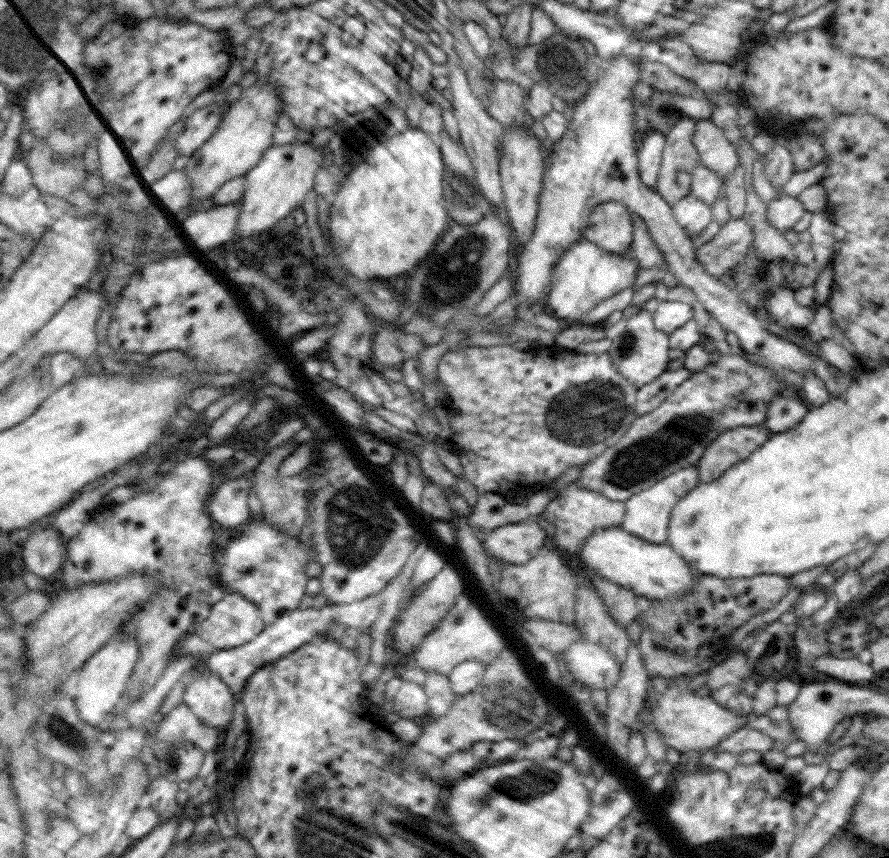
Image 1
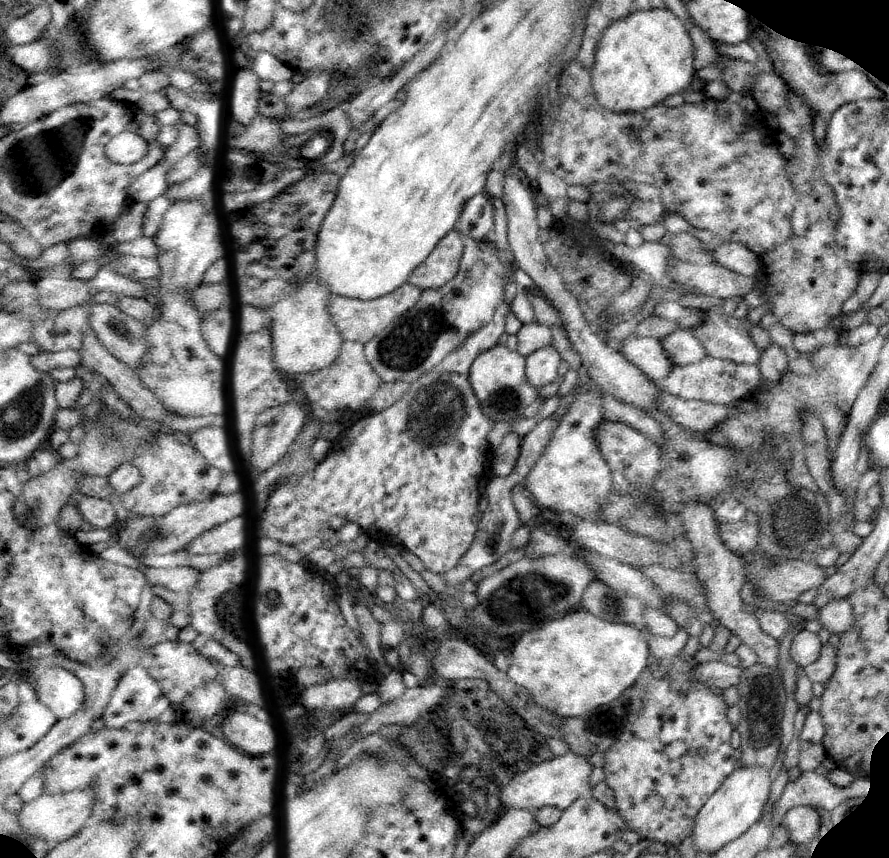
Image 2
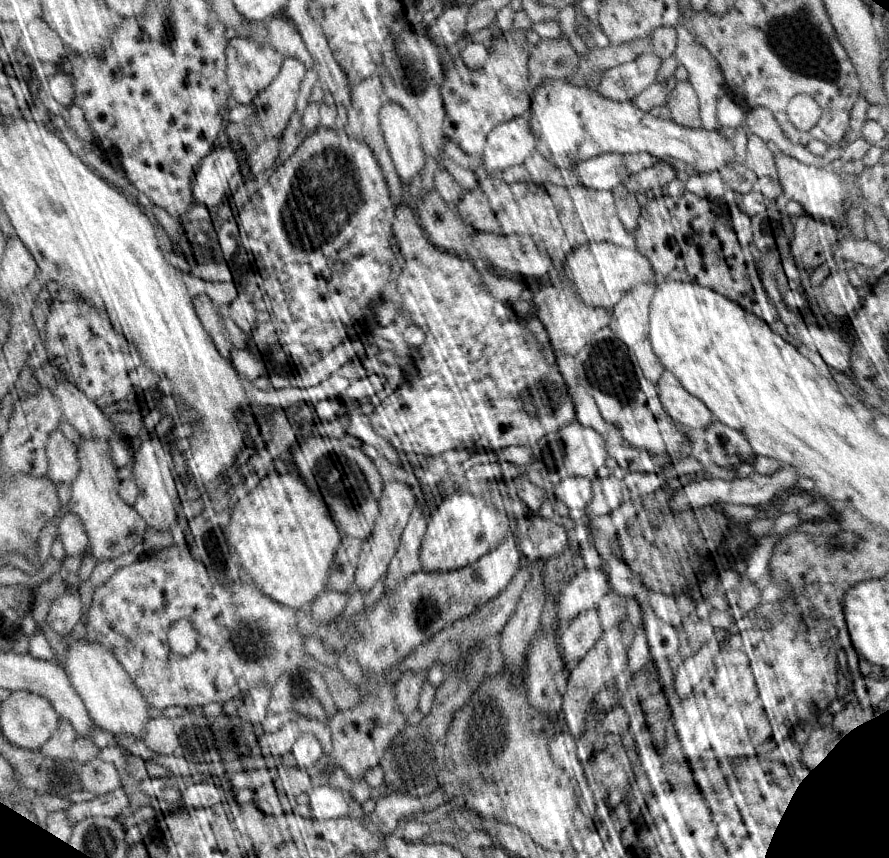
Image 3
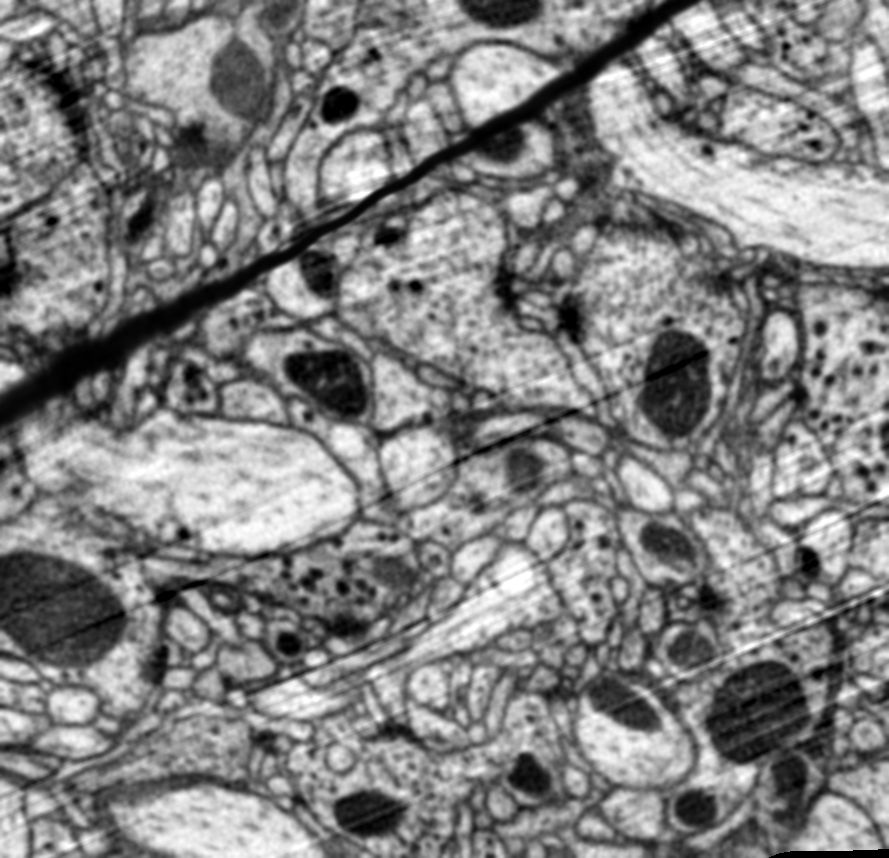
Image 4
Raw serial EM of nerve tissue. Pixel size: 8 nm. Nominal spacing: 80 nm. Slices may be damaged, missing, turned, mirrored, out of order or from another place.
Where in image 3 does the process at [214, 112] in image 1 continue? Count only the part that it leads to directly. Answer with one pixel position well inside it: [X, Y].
[73, 535]

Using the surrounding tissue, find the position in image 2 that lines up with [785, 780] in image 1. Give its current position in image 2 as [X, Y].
[148, 122]

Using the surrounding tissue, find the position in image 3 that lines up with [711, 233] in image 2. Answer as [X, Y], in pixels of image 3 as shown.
[700, 673]

